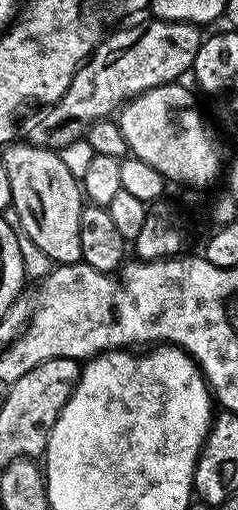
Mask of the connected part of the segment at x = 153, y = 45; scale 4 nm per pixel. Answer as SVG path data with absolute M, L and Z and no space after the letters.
M150 19L150 24L137 24L134 28L125 28L117 32L101 49L94 51L89 59L78 68L71 86L67 86L67 94L63 94L56 104L48 109L49 112L41 120L41 125L34 130L31 136L32 143L38 148L48 150L62 150L68 144L73 144L77 139L84 137L86 126L109 117L120 109L126 100L134 100L152 88L164 84L172 84L182 79L181 75L188 73L193 67L193 59L199 50L203 39L203 32L198 25L180 24L174 20Z

